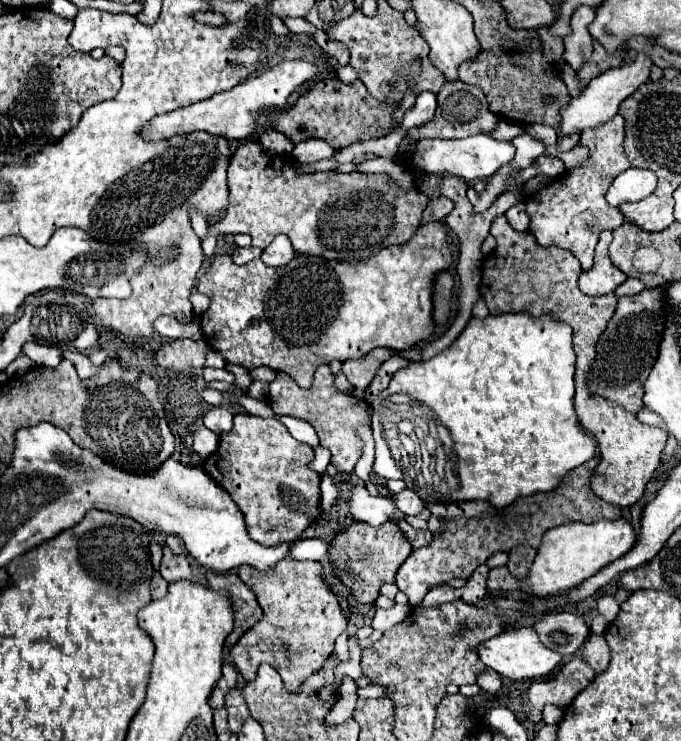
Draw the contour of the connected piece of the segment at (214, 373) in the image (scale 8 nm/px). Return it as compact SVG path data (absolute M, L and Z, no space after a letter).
M211 367L203 369L203 377L205 377L207 383L211 383L211 381L226 381L233 384L235 381L234 375L226 369L211 369Z

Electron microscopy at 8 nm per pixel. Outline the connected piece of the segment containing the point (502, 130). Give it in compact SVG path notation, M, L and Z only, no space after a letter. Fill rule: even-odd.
M501 119L497 123L497 127L495 127L495 131L491 131L489 135L495 137L495 139L499 139L499 141L511 141L515 135L521 135L523 131L525 131L523 125L513 123L513 121L507 121L507 119Z

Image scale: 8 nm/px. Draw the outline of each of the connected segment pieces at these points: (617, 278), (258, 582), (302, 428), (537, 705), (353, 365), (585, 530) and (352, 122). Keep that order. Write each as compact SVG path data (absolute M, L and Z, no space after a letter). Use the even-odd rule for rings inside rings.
M603 231L595 249L595 261L593 267L583 271L579 275L579 289L587 295L607 295L613 293L619 283L623 283L627 277L621 273L609 259L607 247L613 239L613 231Z
M291 557L281 559L269 571L259 571L251 565L239 567L241 581L257 595L263 609L263 617L231 647L231 659L245 681L255 679L259 665L267 661L281 675L287 691L297 691L329 659L335 639L347 629L347 615L321 571L315 561L295 561Z
M285 417L285 421L281 421L281 423L287 427L287 431L293 435L293 439L307 443L309 447L319 445L319 437L315 435L315 429L309 423L303 423L301 419L291 419L291 417Z
M573 657L555 673L555 677L533 681L527 691L527 699L533 705L529 721L541 723L541 709L547 703L565 709L575 695L595 679L595 675L597 673L581 657Z
M373 349L367 357L361 357L355 361L345 361L341 371L345 373L349 383L357 391L365 391L369 387L369 383L373 381L377 369L381 367L381 363L387 361L391 355L395 355L393 349Z
M627 519L617 521L595 521L595 523L565 523L559 527L549 529L543 535L541 545L537 547L537 557L527 573L527 577L513 579L507 567L495 567L489 571L487 577L487 591L521 591L527 595L547 597L557 591L567 591L571 587L577 587L581 581L595 575L595 571L603 569L607 563L619 559L625 555L635 543L635 531Z
M333 73L323 75L315 81L311 89L307 89L305 95L299 97L299 101L289 107L287 111L269 111L267 117L271 119L271 125L287 135L293 143L301 143L307 139L323 139L333 149L343 149L359 141L377 139L381 135L391 133L393 127L393 113L399 107L399 101L377 101L357 79L349 85L341 83Z

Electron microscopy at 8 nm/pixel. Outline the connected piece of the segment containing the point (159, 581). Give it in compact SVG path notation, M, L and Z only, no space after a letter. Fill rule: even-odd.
M155 571L155 575L153 575L153 581L151 581L151 597L153 599L159 599L159 597L163 597L165 593L167 593L167 581Z

